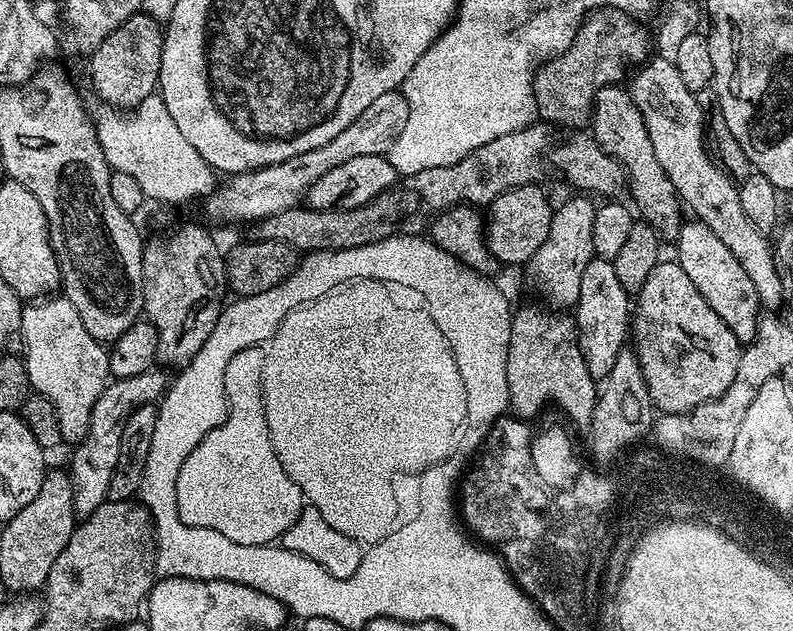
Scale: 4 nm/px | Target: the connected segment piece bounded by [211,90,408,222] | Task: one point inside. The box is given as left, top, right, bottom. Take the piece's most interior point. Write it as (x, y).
(263, 192)

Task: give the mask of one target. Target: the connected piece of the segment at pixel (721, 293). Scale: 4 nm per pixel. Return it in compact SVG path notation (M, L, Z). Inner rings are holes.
M699 222L683 223L680 234L675 241L675 255L678 263L686 274L690 274L690 282L698 286L698 294L710 302L710 310L730 326L734 338L738 338L741 345L748 344L756 337L756 327L760 325L762 305L758 298L758 290L754 290L754 282L750 282L750 274L742 270L742 262L730 254L726 242L714 234L705 224Z

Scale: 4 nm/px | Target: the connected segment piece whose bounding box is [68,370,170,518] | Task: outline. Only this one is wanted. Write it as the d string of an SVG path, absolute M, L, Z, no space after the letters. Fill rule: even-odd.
M159 370L134 374L134 378L113 379L94 404L94 410L91 411L90 428L87 431L86 438L75 445L73 456L68 466L69 478L73 488L73 506L77 517L83 518L93 513L98 506L104 504L108 497L110 486L110 477L113 474L115 463L118 462L118 446L122 446L122 430L130 418L133 410L142 404L156 404L163 397L168 385L169 377L164 377Z

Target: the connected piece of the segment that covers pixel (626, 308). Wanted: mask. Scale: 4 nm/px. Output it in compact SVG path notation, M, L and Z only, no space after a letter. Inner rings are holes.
M593 258L582 273L582 290L574 309L576 341L580 344L582 358L593 380L603 381L614 370L618 354L626 346L630 336L630 294L618 282L611 260ZM625 339L625 340L624 340Z

